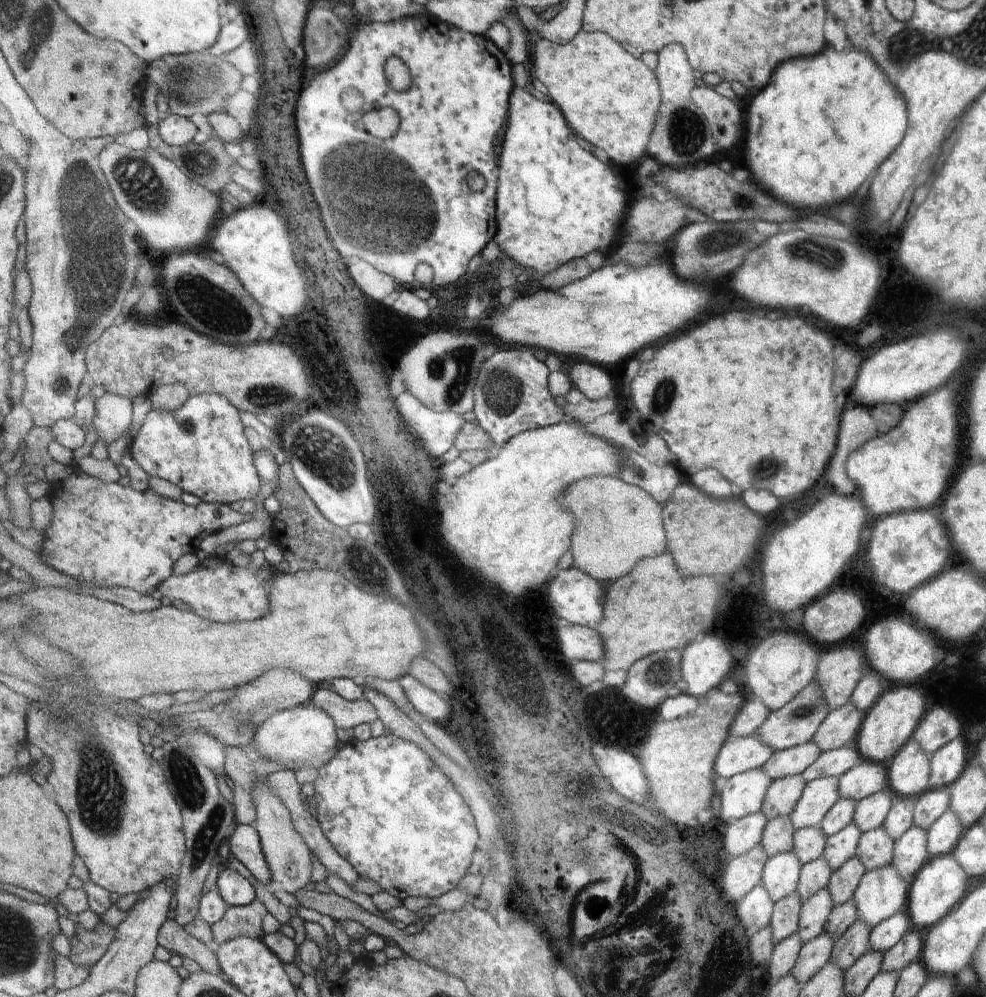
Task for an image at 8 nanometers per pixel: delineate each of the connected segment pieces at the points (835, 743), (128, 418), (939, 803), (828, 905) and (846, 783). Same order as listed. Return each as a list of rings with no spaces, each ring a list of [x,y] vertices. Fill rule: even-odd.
[[[848,701],[848,704],[842,708],[828,713],[810,742],[818,744],[822,753],[842,748],[842,746],[854,746],[856,734],[860,730],[859,726],[864,720],[864,716],[865,712],[858,710]]]
[[[106,393],[99,399],[97,416],[93,427],[98,439],[103,439],[109,447],[130,429],[134,420],[134,402],[126,396]]]
[[[949,787],[924,791],[914,804],[913,826],[928,830],[939,816],[948,811],[948,802],[950,802]]]
[[[828,887],[816,892],[814,896],[803,902],[797,930],[802,944],[806,944],[806,942],[810,942],[822,934],[833,907],[834,902],[832,902]]]
[[[864,759],[838,780],[838,796],[860,802],[887,786],[886,765]]]

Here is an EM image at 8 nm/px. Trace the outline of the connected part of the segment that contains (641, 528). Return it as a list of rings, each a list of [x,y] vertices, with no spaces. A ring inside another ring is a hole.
[[[594,476],[594,480],[574,484],[566,506],[578,512],[578,532],[571,549],[576,552],[576,564],[607,585],[632,574],[642,560],[669,550],[664,506],[645,488],[632,486],[616,476]]]

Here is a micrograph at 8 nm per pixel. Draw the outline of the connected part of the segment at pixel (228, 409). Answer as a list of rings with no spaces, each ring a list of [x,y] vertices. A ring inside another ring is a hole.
[[[203,394],[190,397],[180,410],[164,412],[152,409],[145,416],[138,436],[130,443],[131,454],[150,477],[169,480],[186,493],[199,496],[204,503],[232,504],[239,500],[252,500],[260,494],[264,480],[244,428],[246,426],[242,422],[240,409],[233,401],[221,394]]]

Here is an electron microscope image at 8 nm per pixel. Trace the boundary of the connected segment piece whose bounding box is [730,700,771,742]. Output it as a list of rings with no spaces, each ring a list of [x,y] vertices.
[[[748,700],[746,704],[740,706],[736,720],[730,728],[730,742],[734,738],[746,738],[755,734],[756,728],[766,722],[770,716],[771,710],[768,710],[762,702],[758,700]]]

